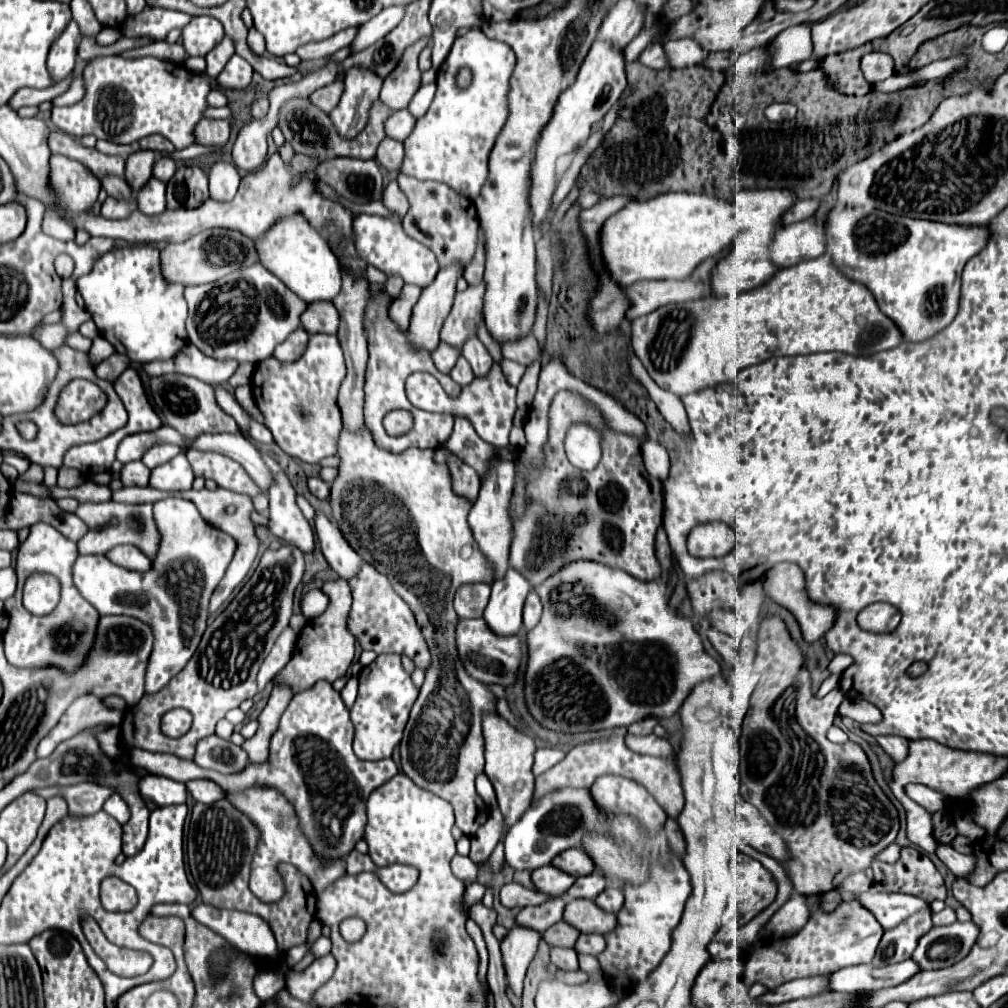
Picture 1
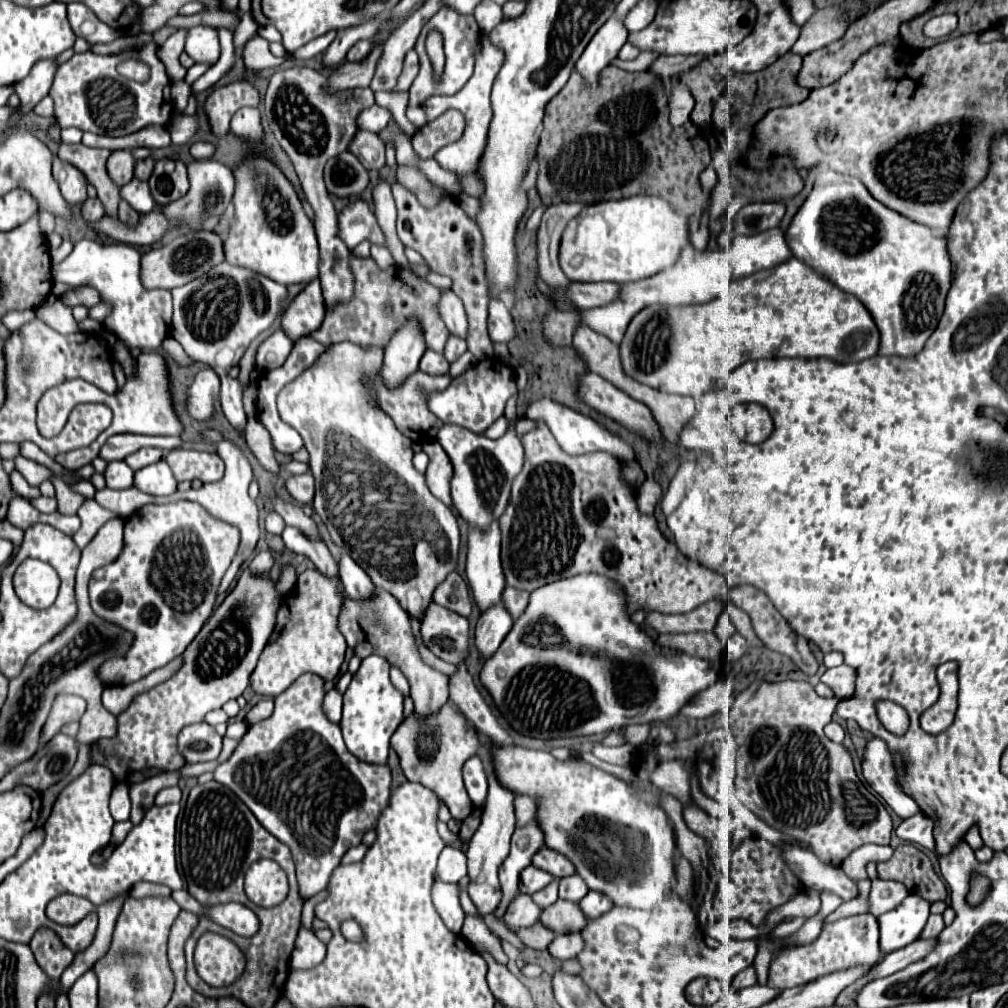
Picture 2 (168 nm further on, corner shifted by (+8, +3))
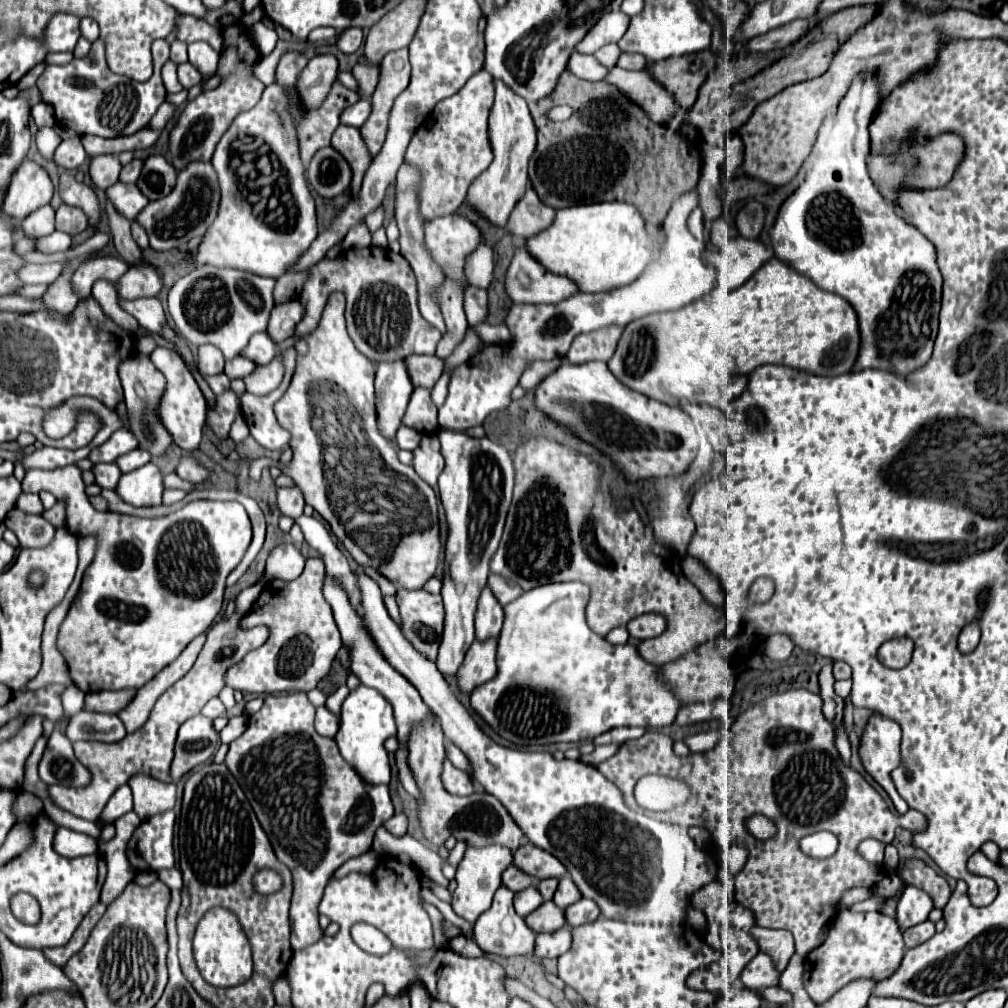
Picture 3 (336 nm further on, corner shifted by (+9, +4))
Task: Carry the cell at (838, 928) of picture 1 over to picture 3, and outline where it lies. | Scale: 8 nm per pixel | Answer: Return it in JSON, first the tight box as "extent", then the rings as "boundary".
{"extent":[805,912,905,1002],"boundary":[[[839,912],[835,922],[829,928],[827,940],[815,948],[805,962],[805,990],[807,994],[817,1002],[827,1002],[837,990],[841,990],[843,986],[847,986],[851,980],[873,980],[873,982],[881,982],[885,978],[889,978],[889,974],[897,972],[897,966],[901,966],[901,958],[905,956],[905,944],[903,944],[903,936],[901,936],[901,928],[897,926],[897,922],[881,912]]]}

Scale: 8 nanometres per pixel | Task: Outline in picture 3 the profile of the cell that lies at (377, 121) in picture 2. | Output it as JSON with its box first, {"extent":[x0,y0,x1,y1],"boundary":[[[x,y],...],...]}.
{"extent":[341,100,371,128],"boundary":[[[357,100],[353,106],[349,106],[349,108],[343,110],[343,114],[341,114],[341,124],[361,128],[363,122],[367,120],[369,112],[371,112],[369,100]]]}

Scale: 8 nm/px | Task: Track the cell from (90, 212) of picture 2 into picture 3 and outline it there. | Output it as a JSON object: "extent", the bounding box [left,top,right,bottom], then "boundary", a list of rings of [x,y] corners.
{"extent":[55,204,87,236],"boundary":[[[61,204],[55,210],[55,230],[61,230],[61,232],[75,236],[75,234],[83,232],[85,228],[87,228],[87,216],[79,208]]]}

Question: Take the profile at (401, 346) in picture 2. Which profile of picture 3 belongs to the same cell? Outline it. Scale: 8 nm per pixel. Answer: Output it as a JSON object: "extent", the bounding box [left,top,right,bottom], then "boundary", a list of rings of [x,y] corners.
{"extent":[375,362,413,442],"boundary":[[[381,362],[377,366],[377,376],[375,376],[377,424],[379,424],[379,432],[385,434],[385,438],[389,438],[391,442],[395,442],[395,432],[403,424],[401,418],[405,414],[405,408],[407,408],[411,392],[413,392],[413,384],[409,380],[409,374],[407,374],[407,368],[405,368],[403,362]]]}

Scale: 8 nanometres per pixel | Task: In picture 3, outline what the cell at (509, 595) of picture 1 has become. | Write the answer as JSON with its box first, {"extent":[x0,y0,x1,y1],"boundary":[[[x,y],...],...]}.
{"extent":[457,640,497,694],"boundary":[[[475,640],[457,672],[457,688],[463,694],[471,694],[477,686],[489,682],[495,676],[495,652],[497,640]]]}

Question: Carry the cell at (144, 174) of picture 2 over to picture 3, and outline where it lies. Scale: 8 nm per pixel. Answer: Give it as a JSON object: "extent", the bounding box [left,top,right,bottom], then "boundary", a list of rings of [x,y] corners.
{"extent":[119,160,143,184],"boundary":[[[131,160],[129,164],[123,166],[123,170],[121,170],[121,178],[119,178],[119,180],[125,182],[125,184],[129,184],[129,182],[137,182],[139,172],[141,172],[141,166],[143,166],[141,160]]]}

